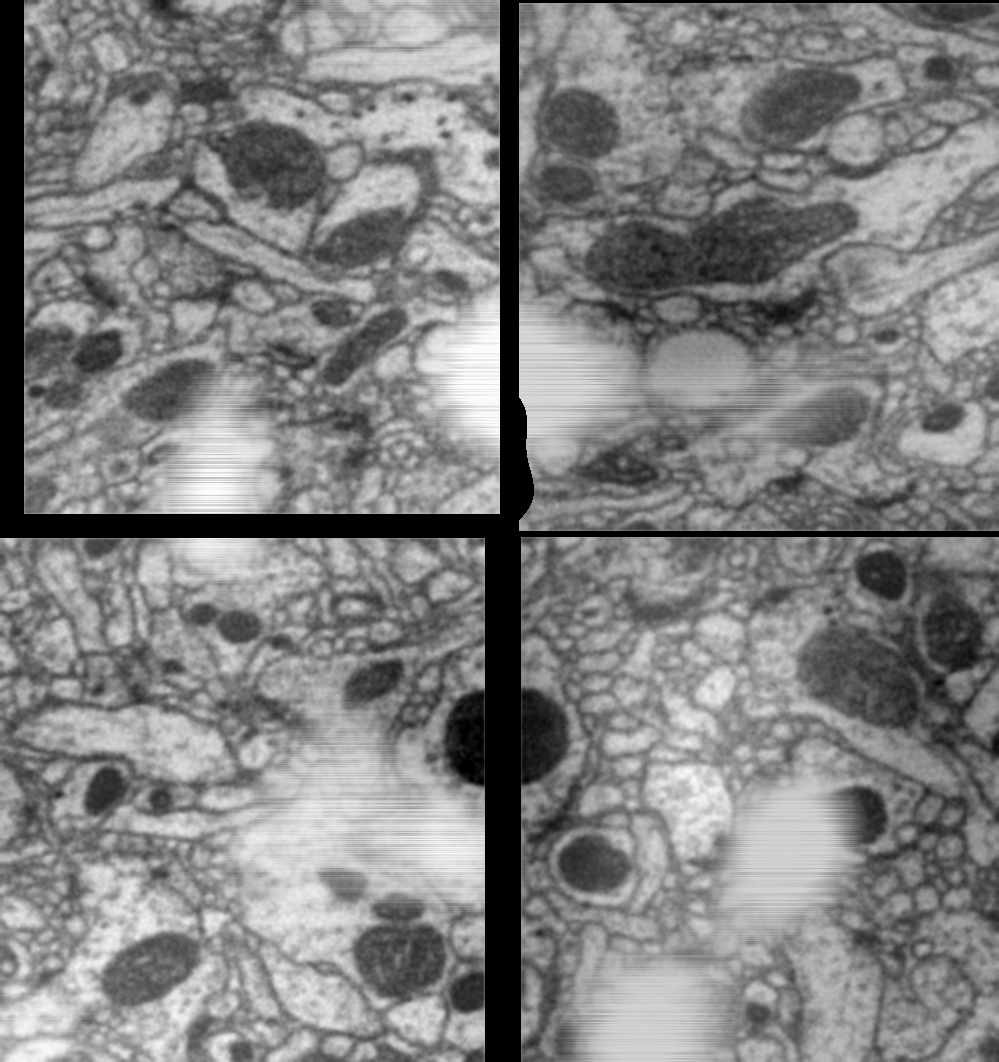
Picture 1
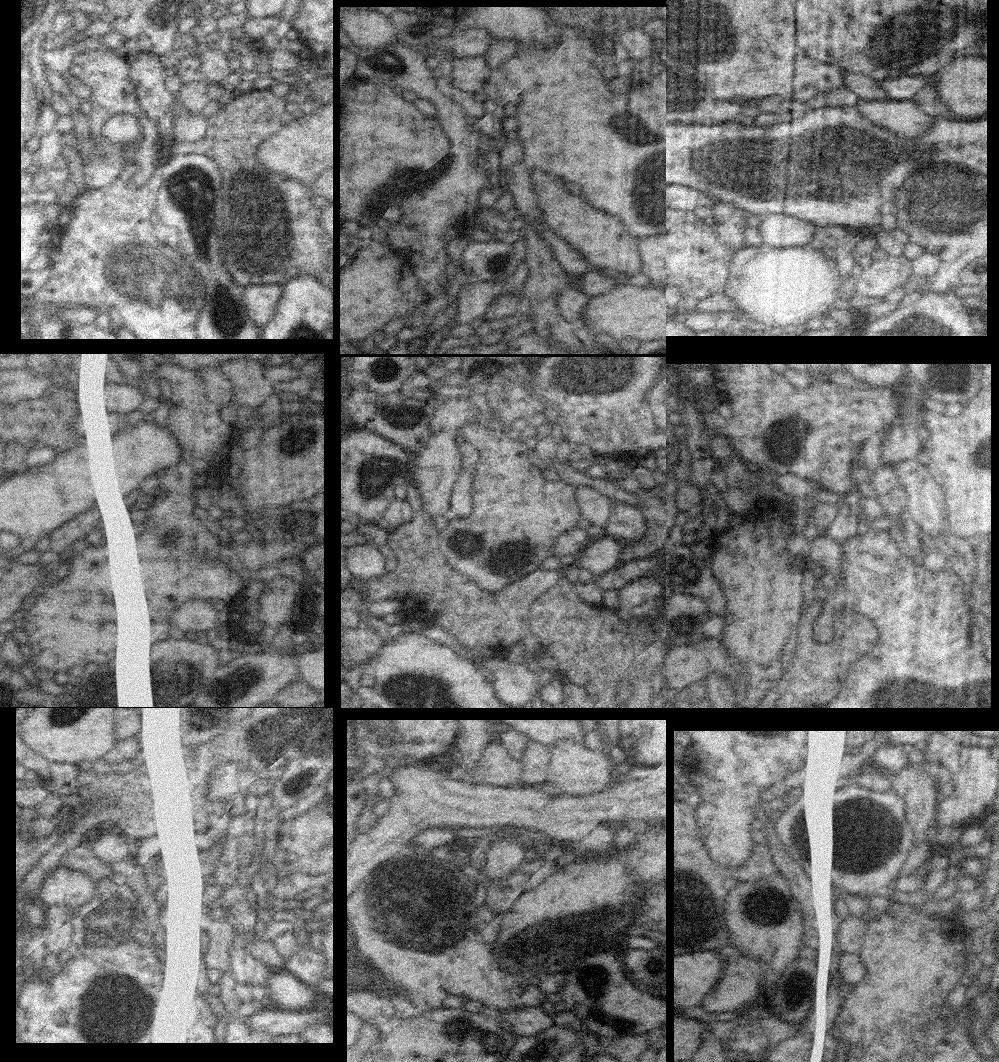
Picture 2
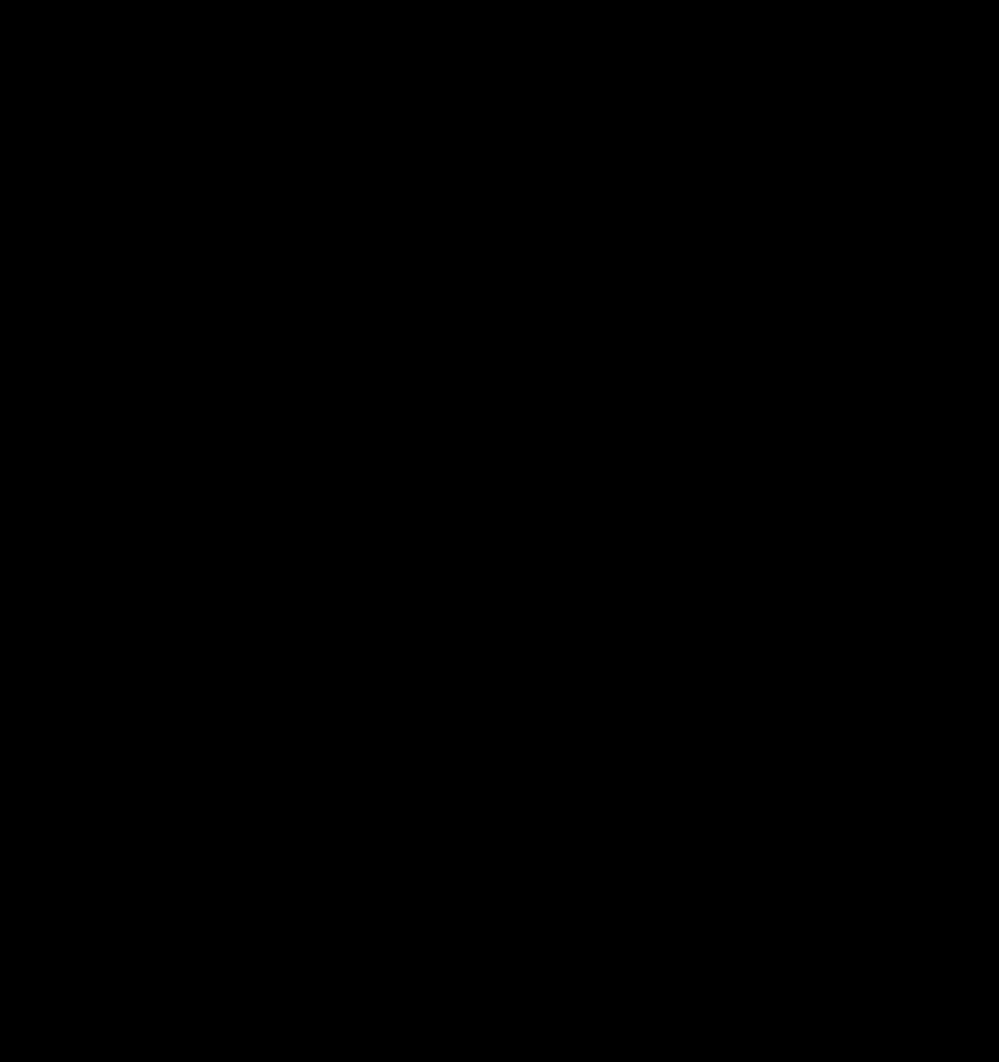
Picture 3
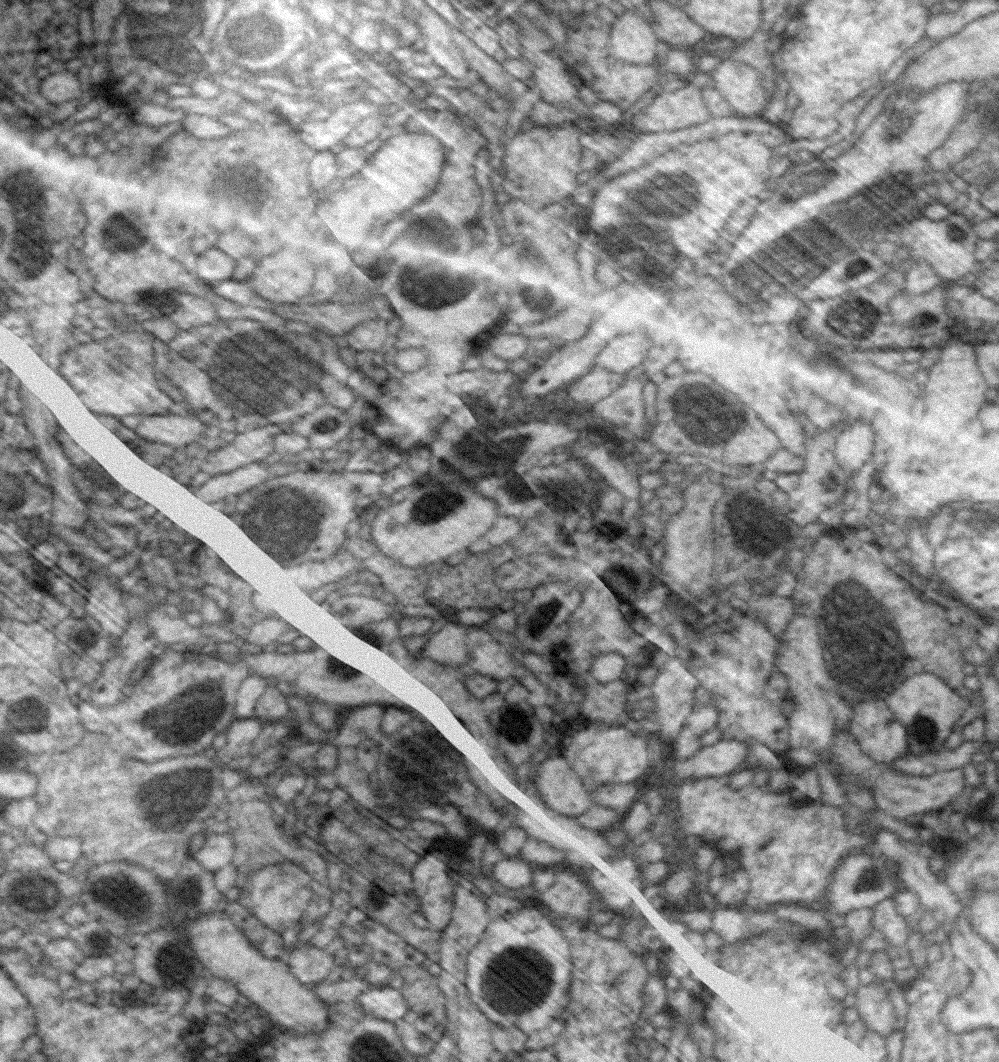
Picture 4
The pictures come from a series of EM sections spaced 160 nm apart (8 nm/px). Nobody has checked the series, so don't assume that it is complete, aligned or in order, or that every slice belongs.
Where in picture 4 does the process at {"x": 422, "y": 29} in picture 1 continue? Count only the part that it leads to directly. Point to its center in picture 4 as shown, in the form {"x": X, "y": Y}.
{"x": 739, "y": 84}

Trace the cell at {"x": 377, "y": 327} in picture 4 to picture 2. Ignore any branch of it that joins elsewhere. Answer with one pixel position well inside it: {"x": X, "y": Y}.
{"x": 71, "y": 532}

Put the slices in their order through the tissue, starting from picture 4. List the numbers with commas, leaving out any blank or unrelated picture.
4, 2, 1

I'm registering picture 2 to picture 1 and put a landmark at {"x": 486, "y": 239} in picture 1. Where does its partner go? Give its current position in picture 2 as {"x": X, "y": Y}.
{"x": 653, "y": 980}

